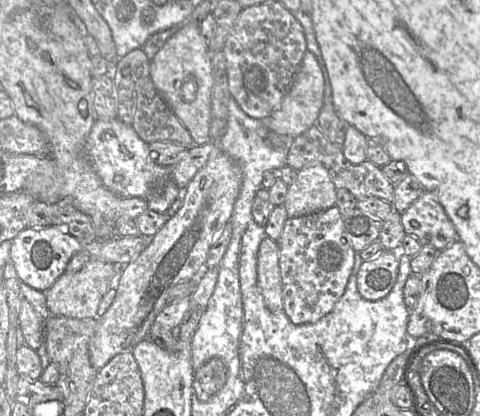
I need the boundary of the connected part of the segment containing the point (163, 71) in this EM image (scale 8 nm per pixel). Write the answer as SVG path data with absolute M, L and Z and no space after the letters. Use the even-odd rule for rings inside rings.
M187 22L175 29L150 60L150 78L161 97L190 133L193 144L211 142L211 95L213 87L210 51L200 35L199 22Z

